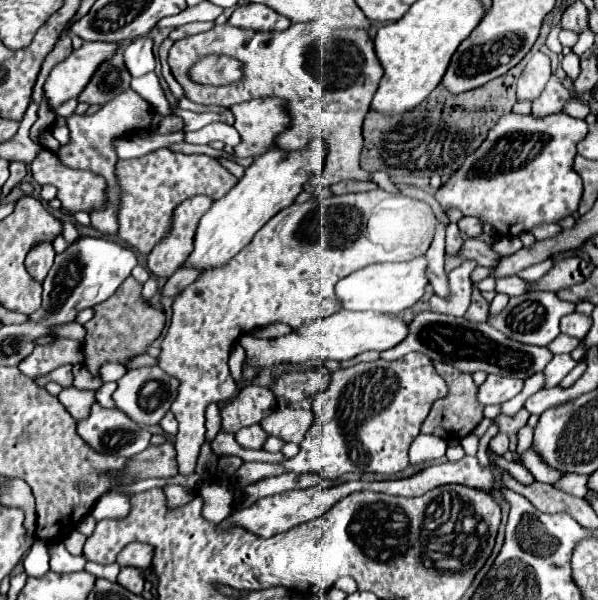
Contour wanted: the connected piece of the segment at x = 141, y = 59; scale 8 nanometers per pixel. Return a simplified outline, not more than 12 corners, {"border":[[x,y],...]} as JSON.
{"border":[[153,38],[133,40],[125,50],[131,76],[153,72],[157,58]]}

